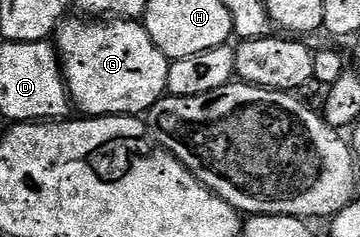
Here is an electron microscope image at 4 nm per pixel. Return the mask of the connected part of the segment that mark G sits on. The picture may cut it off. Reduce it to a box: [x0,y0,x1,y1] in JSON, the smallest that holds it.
[56,18,171,117]

